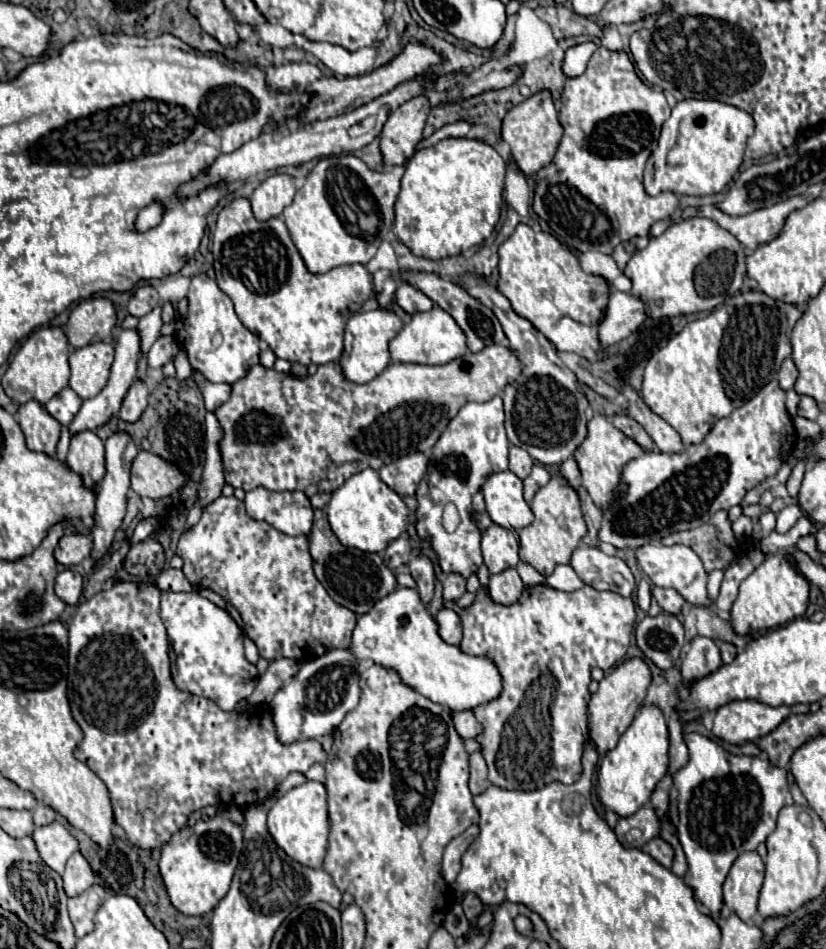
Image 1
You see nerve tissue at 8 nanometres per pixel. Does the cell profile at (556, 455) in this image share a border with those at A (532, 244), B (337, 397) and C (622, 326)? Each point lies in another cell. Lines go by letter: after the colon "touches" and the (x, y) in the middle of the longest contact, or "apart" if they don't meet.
A: touches (526, 318)
B: touches (520, 367)
C: apart

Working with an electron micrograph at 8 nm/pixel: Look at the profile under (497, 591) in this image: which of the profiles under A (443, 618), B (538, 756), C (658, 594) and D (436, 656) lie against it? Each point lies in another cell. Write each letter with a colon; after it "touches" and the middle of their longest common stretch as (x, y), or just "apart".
A: apart
B: touches (503, 604)
C: apart
D: apart

